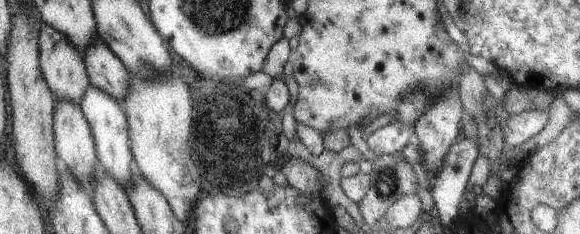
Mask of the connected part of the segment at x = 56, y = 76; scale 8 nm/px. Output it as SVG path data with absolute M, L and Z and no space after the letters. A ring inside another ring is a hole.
M42 22L39 29L39 52L41 72L53 93L54 101L70 100L79 104L83 99L84 92L90 85L81 51L77 50L64 34L61 34L46 22Z

